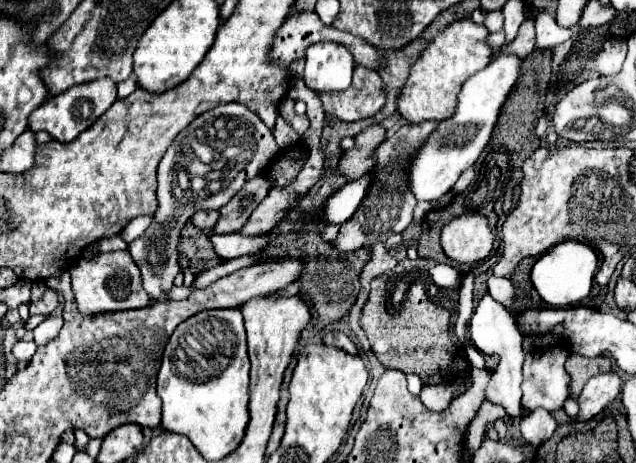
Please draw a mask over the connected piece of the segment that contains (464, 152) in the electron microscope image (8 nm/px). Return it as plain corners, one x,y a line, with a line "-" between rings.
500,56
494,62
490,62
484,70
474,74
466,80
460,92
460,102
456,108
456,114
436,128
432,132
432,138
424,144
424,148
416,154
412,166
410,166
410,190
418,200
434,200
444,196
452,186
456,184
458,176
474,166
482,150
486,148
492,128
496,124
500,106
504,104
508,92
514,88
518,74
520,74
520,62
514,56

